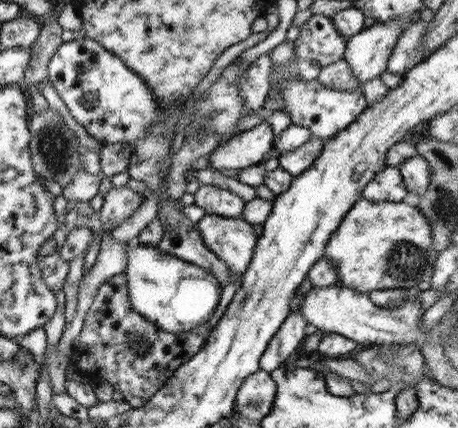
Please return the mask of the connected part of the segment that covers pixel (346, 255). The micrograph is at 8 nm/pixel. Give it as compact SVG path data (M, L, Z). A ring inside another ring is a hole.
M359 198L345 212L341 223L326 241L323 255L331 267L337 271L337 283L355 289L354 291L369 294L381 289L407 289L424 287L431 278L436 254L431 247L431 227L417 207L399 201L371 202Z

